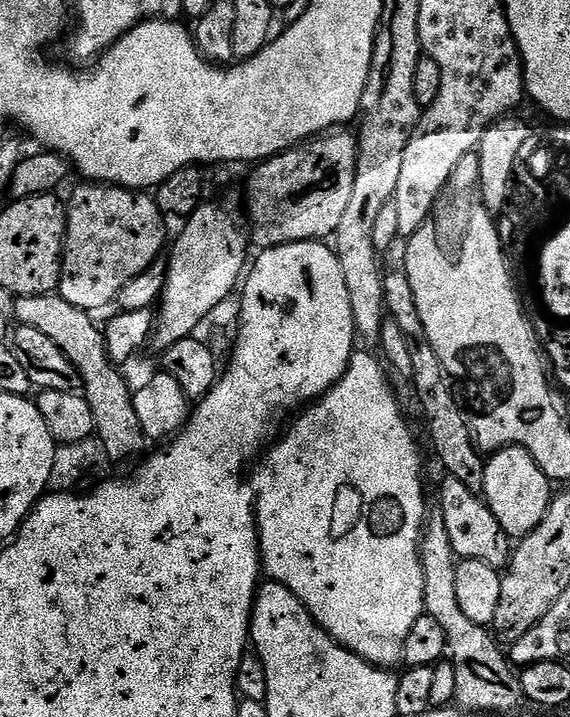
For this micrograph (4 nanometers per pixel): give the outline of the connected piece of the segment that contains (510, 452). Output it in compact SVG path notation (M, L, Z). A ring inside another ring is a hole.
M502 448L487 457L482 499L494 518L498 518L498 526L502 526L505 537L522 538L530 534L530 530L534 530L534 526L542 522L542 514L546 514L553 495L554 488L548 475L540 469L538 462L534 462L525 448Z

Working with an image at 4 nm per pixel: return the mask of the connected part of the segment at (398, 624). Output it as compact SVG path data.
M357 350L352 353L346 374L335 384L328 392L325 392L319 400L309 403L307 407L299 413L300 416L288 428L288 433L273 446L269 447L263 453L264 461L256 468L256 473L251 473L250 487L254 493L254 511L256 513L256 532L260 536L260 563L262 572L269 581L286 586L294 594L294 598L298 598L298 602L302 602L302 606L306 606L306 610L318 622L318 626L322 626L322 630L326 630L326 634L330 634L344 648L349 648L354 654L361 656L366 662L375 664L377 668L391 669L392 664L396 664L404 656L404 647L409 647L410 641L417 631L416 623L419 622L420 616L425 615L424 610L424 579L422 578L422 562L420 561L420 533L424 531L426 523L426 511L424 512L424 460L420 457L420 448L416 445L416 436L412 433L412 428L408 425L408 420L404 417L404 412L400 409L400 404L396 401L396 396L392 393L392 388L388 385L389 373L386 371L385 365L379 359L375 360L368 352Z

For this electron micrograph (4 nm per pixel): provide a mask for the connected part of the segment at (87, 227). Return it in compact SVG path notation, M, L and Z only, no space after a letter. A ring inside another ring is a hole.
M84 182L81 185L81 188L74 189L72 197L66 200L66 231L64 234L64 254L60 261L58 294L62 298L66 298L66 302L70 302L70 306L78 306L83 312L96 314L99 313L99 308L106 307L108 303L111 305L115 301L117 294L122 290L122 286L126 286L126 282L130 282L130 278L138 278L138 274L142 274L142 270L149 268L163 253L160 251L164 248L164 223L166 223L166 220L159 206L156 205L155 199L147 191L118 188L99 182Z

